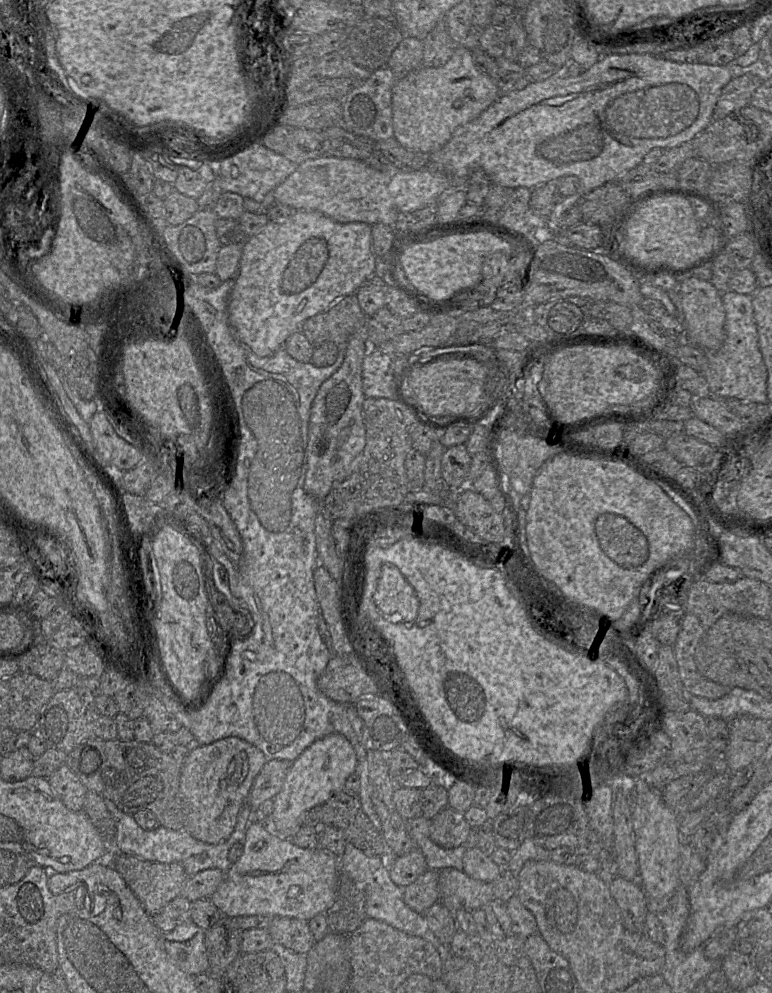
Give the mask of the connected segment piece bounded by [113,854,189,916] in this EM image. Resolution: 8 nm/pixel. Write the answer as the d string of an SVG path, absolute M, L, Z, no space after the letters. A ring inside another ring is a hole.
M117 854L113 866L151 916L178 897L189 878L179 863L152 862L127 854Z

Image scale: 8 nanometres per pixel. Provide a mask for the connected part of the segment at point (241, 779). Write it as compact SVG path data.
M227 737L189 751L180 766L180 795L183 801L184 830L193 838L216 845L227 840L234 831L240 809L246 804L256 776L267 762L263 752L237 737Z

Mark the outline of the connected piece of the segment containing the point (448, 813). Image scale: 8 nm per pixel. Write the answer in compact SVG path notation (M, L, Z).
M447 806L432 818L430 838L444 848L456 848L466 842L471 829L464 813Z

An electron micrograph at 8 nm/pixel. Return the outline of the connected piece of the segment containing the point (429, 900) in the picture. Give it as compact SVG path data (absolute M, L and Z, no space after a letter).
M427 869L412 884L403 888L406 905L424 914L432 905L440 901L438 881L439 871Z

